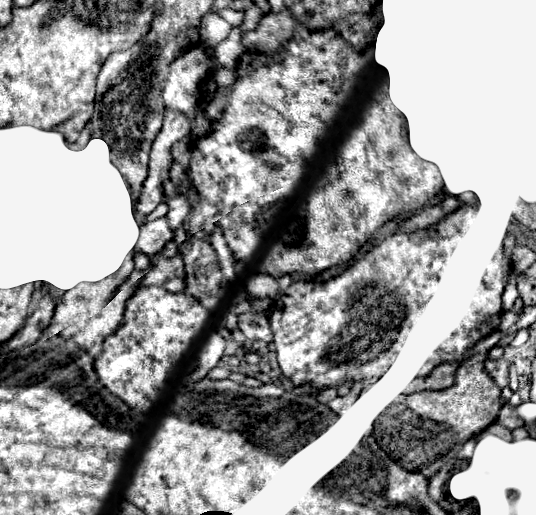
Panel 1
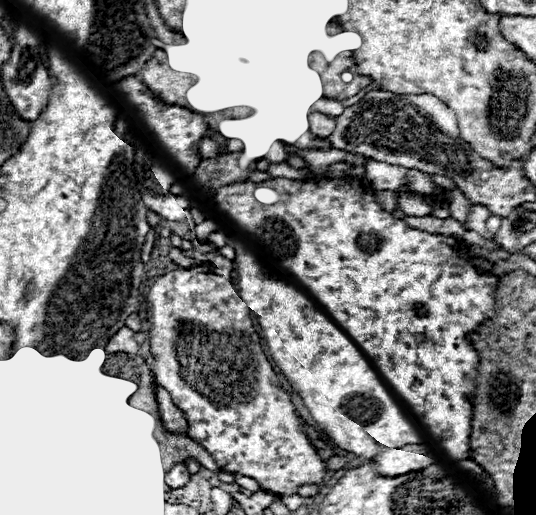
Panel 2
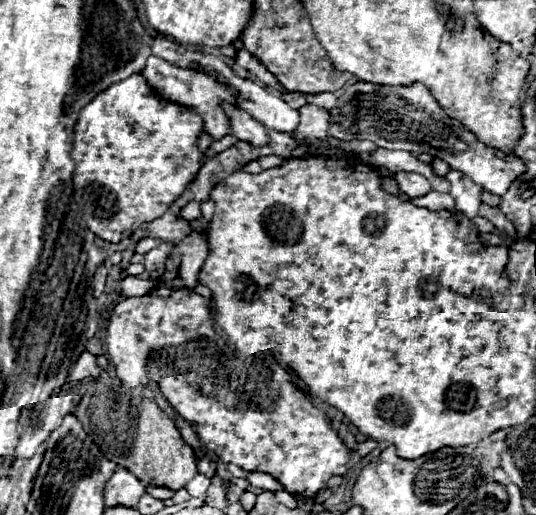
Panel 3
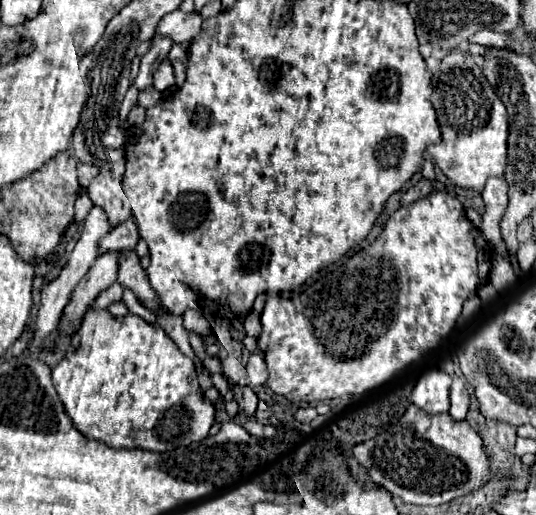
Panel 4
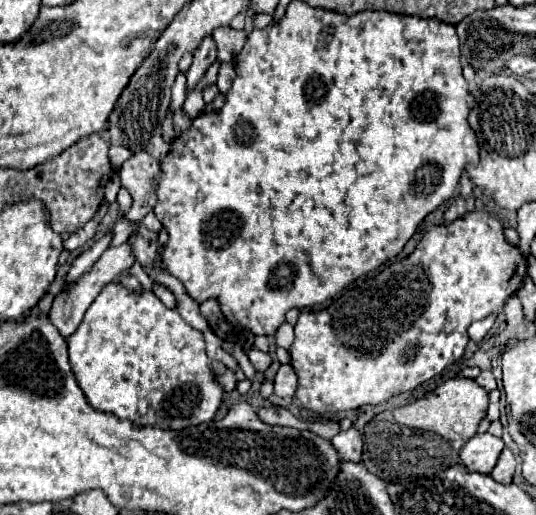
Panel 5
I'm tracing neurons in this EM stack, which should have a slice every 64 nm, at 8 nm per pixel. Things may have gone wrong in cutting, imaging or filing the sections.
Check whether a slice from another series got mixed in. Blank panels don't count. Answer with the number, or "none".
none

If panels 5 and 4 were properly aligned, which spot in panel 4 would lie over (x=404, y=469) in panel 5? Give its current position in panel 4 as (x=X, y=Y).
(x=364, y=424)

